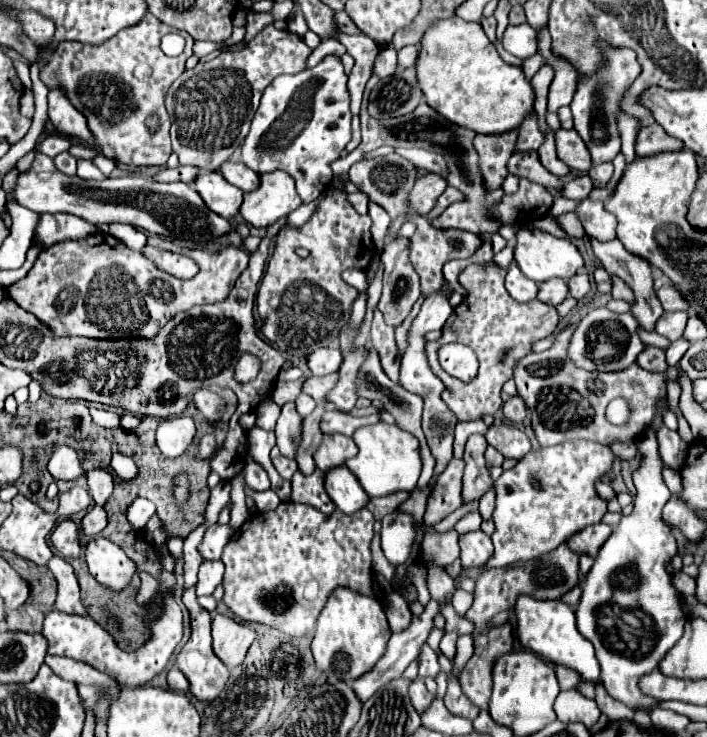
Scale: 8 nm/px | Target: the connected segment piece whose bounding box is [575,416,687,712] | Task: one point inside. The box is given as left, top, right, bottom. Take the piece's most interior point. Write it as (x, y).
(629, 610)

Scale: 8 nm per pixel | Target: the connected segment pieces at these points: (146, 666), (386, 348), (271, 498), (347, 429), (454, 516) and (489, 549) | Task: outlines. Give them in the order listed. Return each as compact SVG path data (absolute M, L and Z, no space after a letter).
M165 594L163 602L161 602L161 614L157 618L153 618L151 622L151 638L135 652L125 652L117 646L117 642L111 638L111 634L99 626L91 616L71 616L71 614L61 614L57 610L49 612L45 616L43 622L43 636L49 642L49 654L57 654L57 656L67 656L67 658L75 658L81 662L91 664L93 668L115 676L121 684L145 684L149 680L153 680L157 674L161 674L165 670L165 666L169 664L175 646L181 642L183 638L183 612L179 608L179 604L175 602L173 594Z
M377 308L373 310L373 314L375 314L375 318L373 318L373 324L371 324L371 346L377 350L385 374L393 382L399 382L401 358L399 358L399 350L397 350L397 344L395 344L395 334L393 334L395 328L385 324L383 314Z
M245 486L245 494L253 498L255 506L259 510L273 510L281 504L281 498L273 492L273 490L265 490L265 492L253 492L249 486Z
M337 410L333 412L325 412L323 420L321 420L321 430L323 434L345 434L345 436L353 436L353 432L361 426L369 426L369 424L377 424L379 416L365 416L365 418L355 418L351 414L341 414Z
M475 500L469 504L461 506L461 508L457 509L455 512L448 515L446 518L444 518L441 522L433 526L433 528L439 532L447 532L450 529L453 529L455 523L459 518L463 518L465 514L469 514L469 512L477 510L479 507L479 500Z
M481 530L467 532L459 540L461 544L461 564L463 568L481 568L493 556L493 544Z

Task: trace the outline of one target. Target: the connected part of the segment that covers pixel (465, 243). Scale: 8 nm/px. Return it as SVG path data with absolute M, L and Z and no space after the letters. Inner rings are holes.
M413 218L413 222L417 224L417 232L411 238L411 262L421 276L421 292L429 296L431 292L437 292L443 284L443 264L451 258L469 258L481 246L481 238L467 230L437 230L425 218ZM455 240L459 242L459 246L453 244Z

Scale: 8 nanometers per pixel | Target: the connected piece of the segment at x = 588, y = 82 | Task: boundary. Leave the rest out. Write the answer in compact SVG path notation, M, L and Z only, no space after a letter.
M597 44L601 48L601 66L591 76L577 74L577 90L571 102L571 112L575 120L575 130L585 140L593 164L613 160L621 150L621 136L617 130L617 116L621 114L621 100L629 90L629 84L641 74L641 64L637 62L637 54L629 48L613 48L611 44Z

